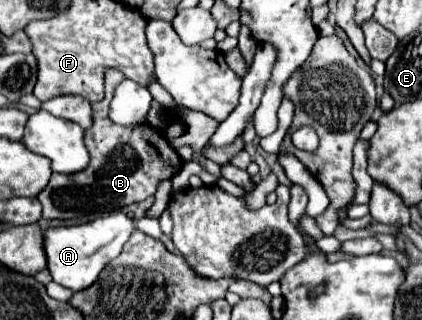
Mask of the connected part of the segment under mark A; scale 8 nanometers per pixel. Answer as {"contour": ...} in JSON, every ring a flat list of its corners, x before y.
{"contour":[[114,211,108,215,96,218,92,222,74,226,60,226,46,230,44,234,44,248,48,254,48,268,52,272,54,282,80,292,92,286,104,266,122,252,122,246,130,238,132,230,142,230,152,238,161,238,159,220,156,218,142,218,134,222,122,212]]}

